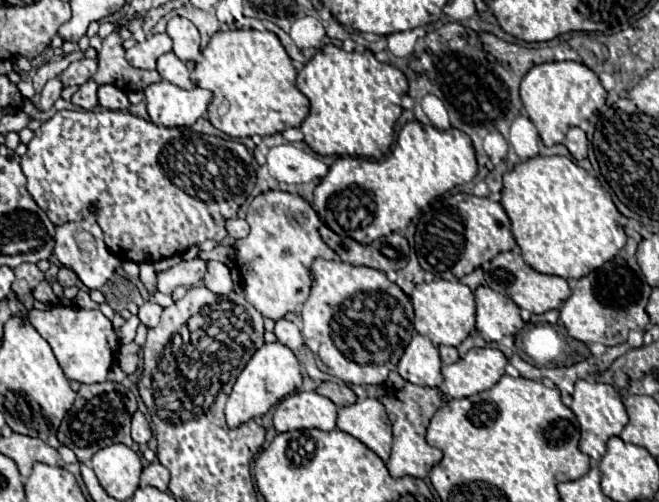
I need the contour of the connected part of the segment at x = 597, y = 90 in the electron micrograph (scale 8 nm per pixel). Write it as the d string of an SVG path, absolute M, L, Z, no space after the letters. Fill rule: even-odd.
M546 62L534 66L520 84L520 98L528 118L534 122L546 146L560 144L574 116L594 114L606 102L606 90L598 76L580 62Z

